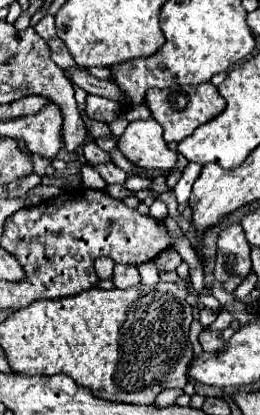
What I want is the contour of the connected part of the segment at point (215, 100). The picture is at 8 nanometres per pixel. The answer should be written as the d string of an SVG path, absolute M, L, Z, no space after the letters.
M211 82L199 86L171 86L165 90L149 88L145 96L145 104L151 110L153 118L163 126L165 142L181 142L183 138L191 136L197 126L213 120L225 110L225 100L219 96L217 88Z

